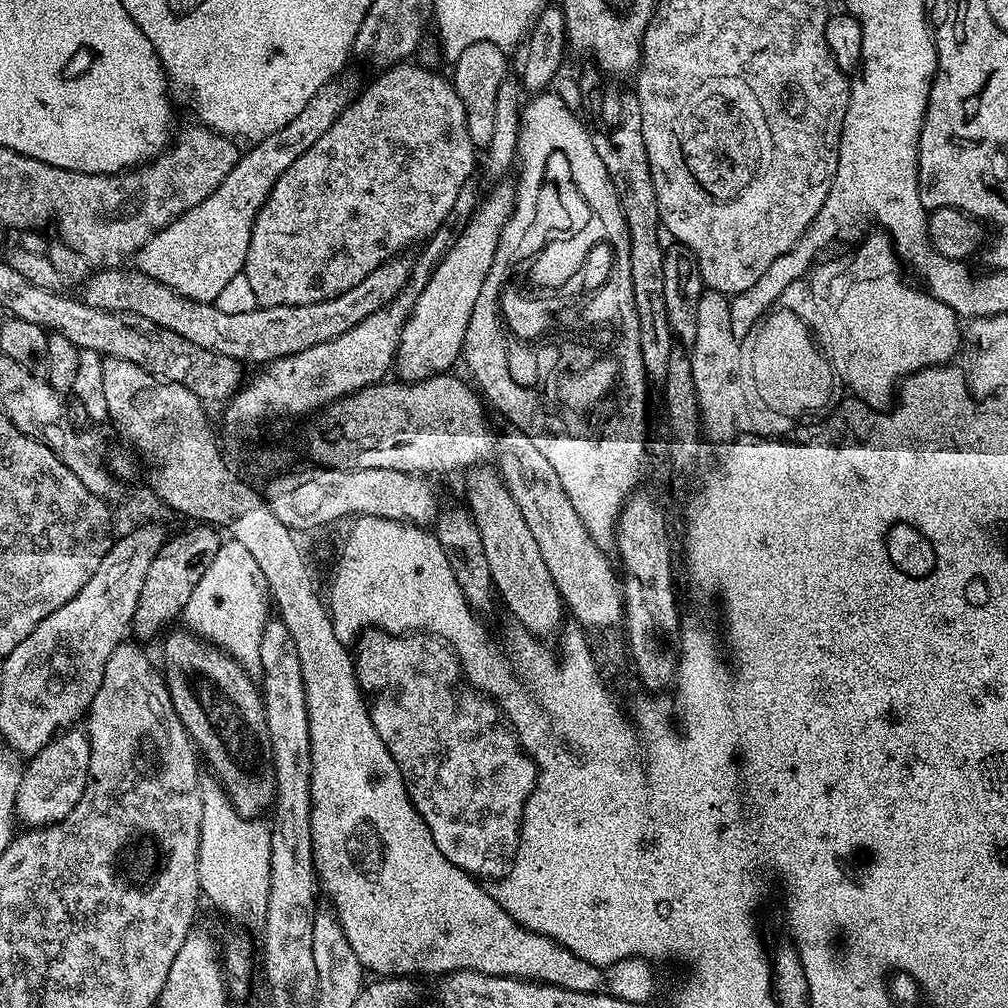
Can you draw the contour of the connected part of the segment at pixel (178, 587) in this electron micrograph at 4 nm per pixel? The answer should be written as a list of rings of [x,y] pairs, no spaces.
[[[196,522],[191,526],[193,528],[177,536],[169,535],[162,550],[158,550],[150,562],[150,571],[146,573],[146,582],[142,582],[142,594],[138,594],[138,606],[132,619],[132,632],[137,641],[152,640],[156,635],[159,637],[160,628],[167,629],[167,624],[183,613],[186,602],[190,602],[190,594],[194,594],[194,586],[198,586],[198,578],[202,578],[210,562],[214,562],[214,554],[222,551],[221,533],[213,525]]]

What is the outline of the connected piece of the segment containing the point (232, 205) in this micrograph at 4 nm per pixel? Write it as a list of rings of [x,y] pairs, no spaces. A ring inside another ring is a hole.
[[[340,76],[325,83],[298,117],[292,118],[281,130],[265,136],[250,152],[243,153],[209,198],[156,232],[135,255],[137,269],[170,286],[180,296],[213,303],[230,279],[243,271],[253,222],[278,178],[330,130],[357,94],[358,87],[350,78]]]

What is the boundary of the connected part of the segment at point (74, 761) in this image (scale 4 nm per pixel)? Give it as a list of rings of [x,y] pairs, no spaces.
[[[73,726],[52,739],[27,761],[16,795],[16,819],[29,829],[57,824],[82,798],[90,770],[90,742],[87,731]]]

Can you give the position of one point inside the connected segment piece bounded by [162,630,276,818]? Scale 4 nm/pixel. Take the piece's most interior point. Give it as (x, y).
(222, 709)

